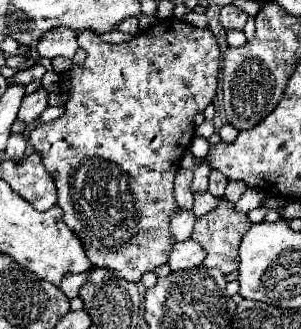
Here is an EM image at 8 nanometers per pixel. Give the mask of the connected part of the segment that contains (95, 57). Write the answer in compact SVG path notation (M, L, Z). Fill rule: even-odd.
M178 18L156 22L132 42L108 44L98 34L84 30L78 44L86 50L86 62L68 70L68 100L64 114L30 132L30 142L54 178L64 224L84 242L94 268L108 268L116 276L138 282L144 272L166 264L174 246L168 220L178 206L172 194L180 158L194 138L194 116L202 112L218 88L220 46L210 28L194 28Z

